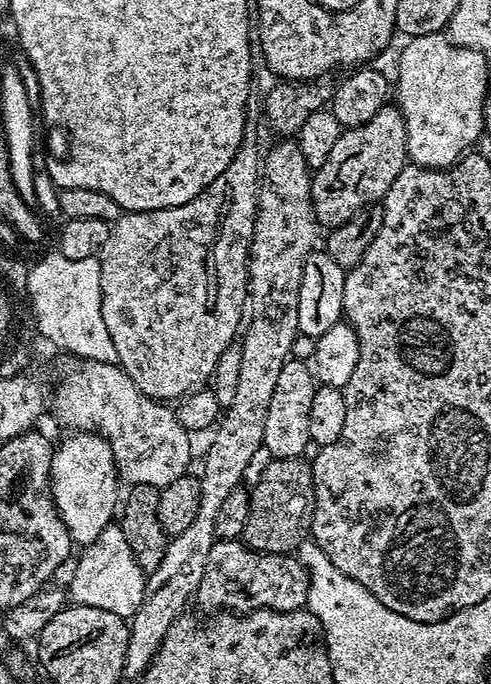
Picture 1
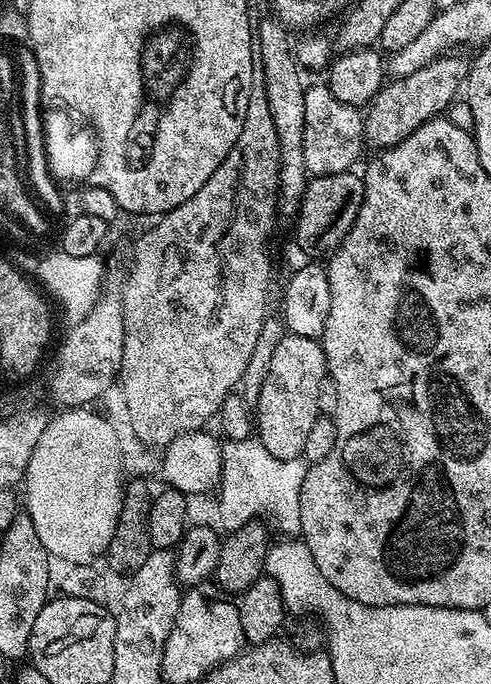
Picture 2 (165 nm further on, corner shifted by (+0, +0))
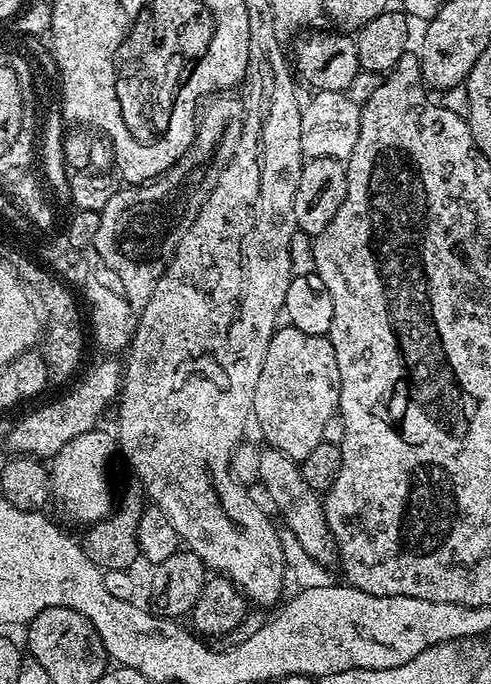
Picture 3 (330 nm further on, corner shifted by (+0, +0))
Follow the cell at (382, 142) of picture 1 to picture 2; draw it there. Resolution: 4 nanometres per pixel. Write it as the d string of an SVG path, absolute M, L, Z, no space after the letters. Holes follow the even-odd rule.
M445 54L432 60L422 70L414 70L414 74L392 78L380 89L379 94L367 105L364 116L364 138L373 149L383 150L402 142L418 126L437 114L443 113L449 104L457 99L462 85L467 81L469 61L463 60L460 54Z

